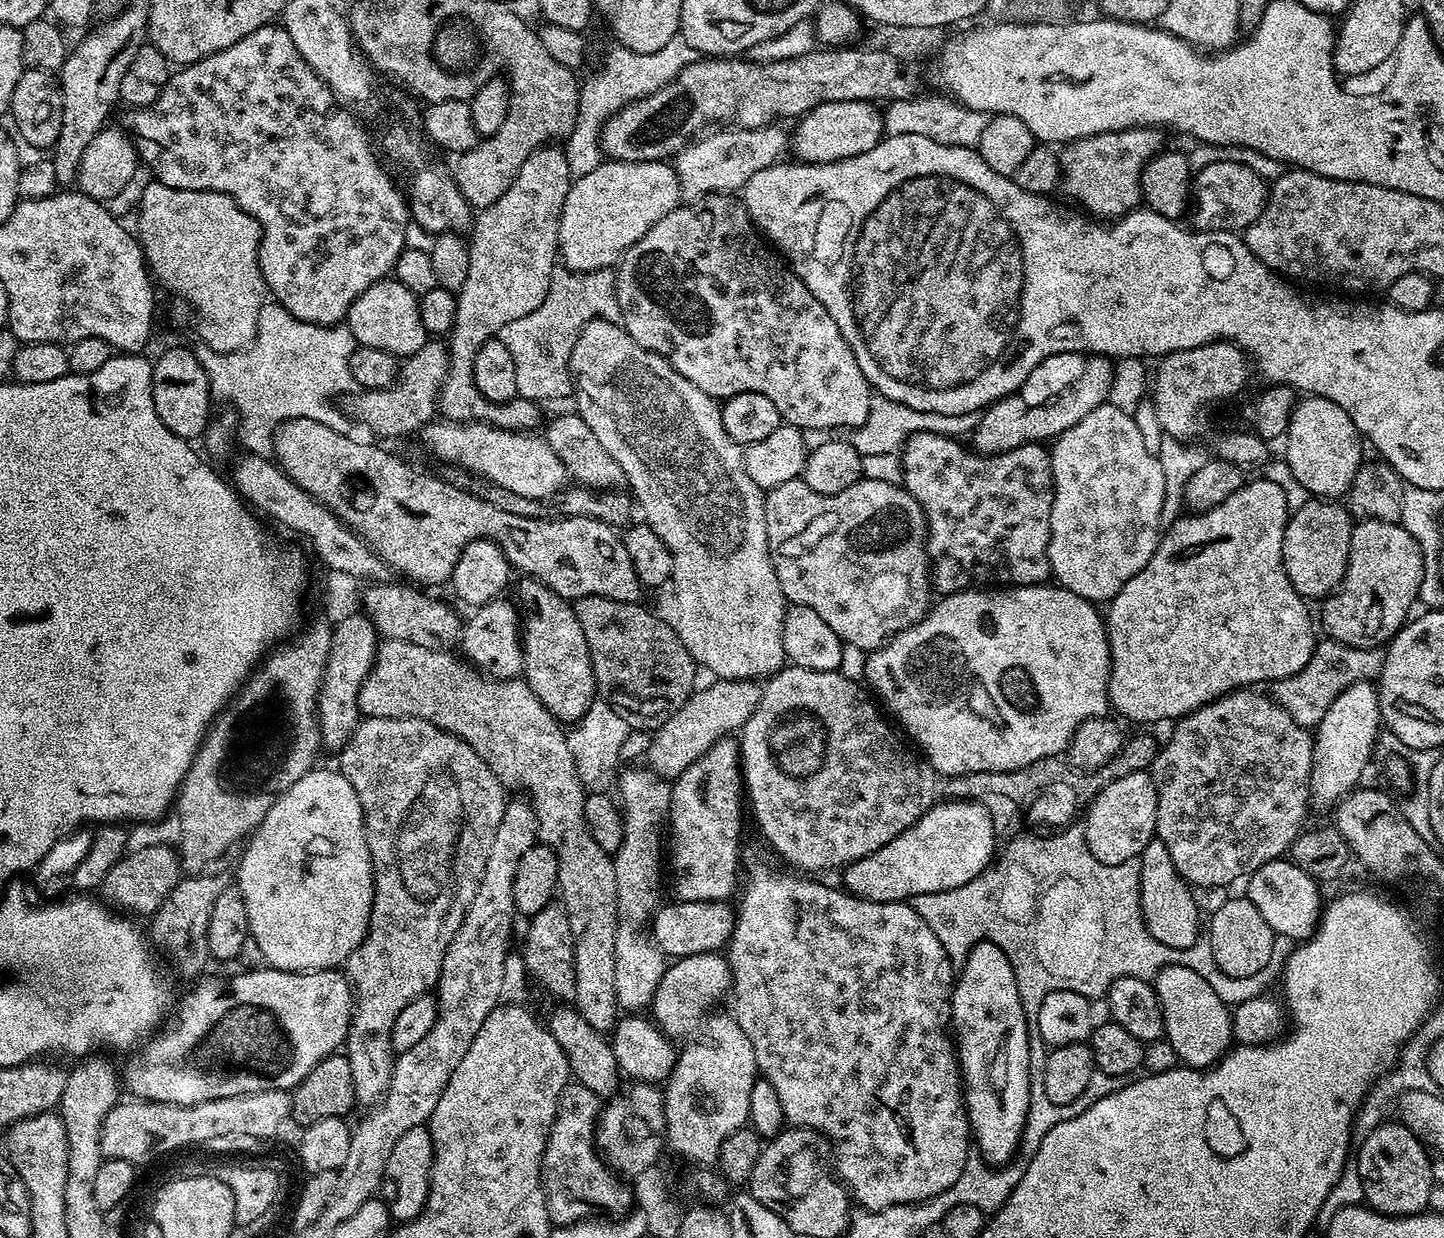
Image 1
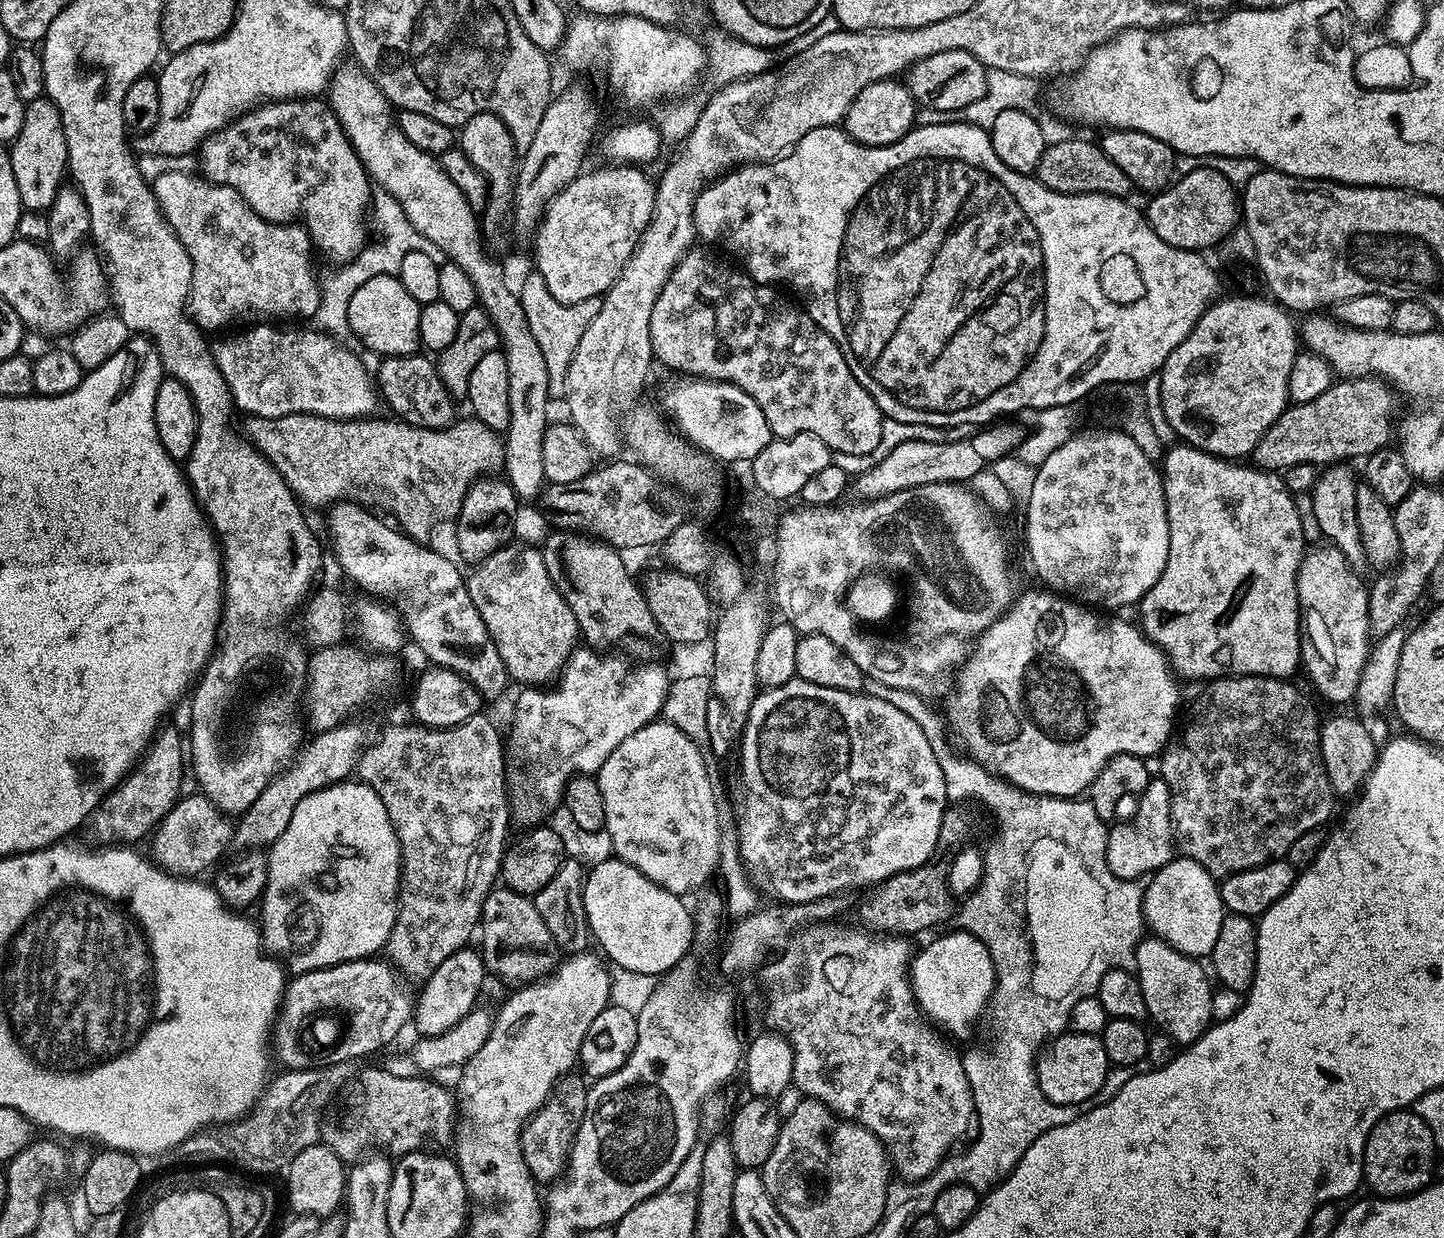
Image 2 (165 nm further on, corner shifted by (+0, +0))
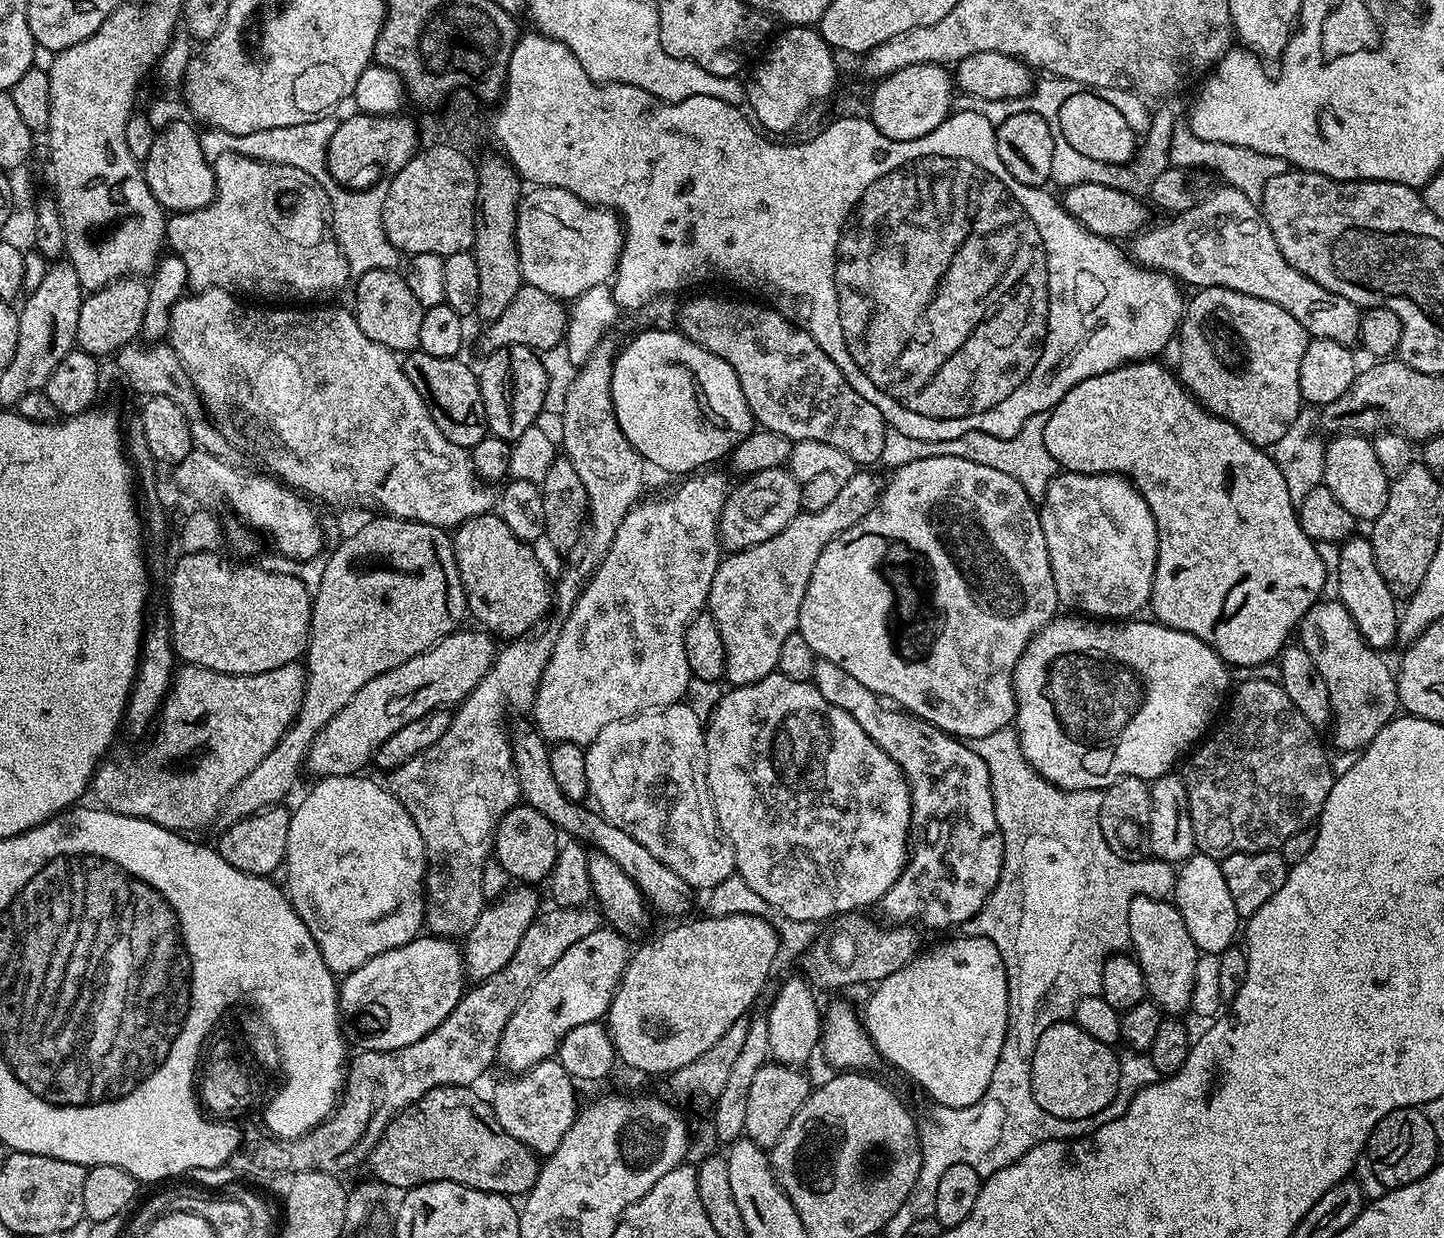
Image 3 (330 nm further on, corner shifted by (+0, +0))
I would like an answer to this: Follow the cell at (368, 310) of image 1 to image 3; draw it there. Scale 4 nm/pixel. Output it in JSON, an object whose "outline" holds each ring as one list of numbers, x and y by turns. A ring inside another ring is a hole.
{"outline":[[380,268,362,274,355,284,354,315,366,338,386,346,397,354,417,351,425,308,420,305,418,298,414,298,414,290,410,290,407,279,399,271]]}

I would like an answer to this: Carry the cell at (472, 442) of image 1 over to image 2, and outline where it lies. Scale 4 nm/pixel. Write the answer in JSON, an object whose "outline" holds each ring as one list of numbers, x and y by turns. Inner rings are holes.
{"outline":[[291,412,269,420,265,416,248,416,242,432,280,471,301,505,324,510,349,498,362,498,358,496,366,495,369,488,384,499,386,507,392,508,396,515,395,523,413,538,423,537,423,532,435,520,455,517,468,488,485,474,495,473,495,468,500,470,504,467,501,437,481,420,460,418,448,428,419,428,399,418,376,419,331,420,309,412]]}

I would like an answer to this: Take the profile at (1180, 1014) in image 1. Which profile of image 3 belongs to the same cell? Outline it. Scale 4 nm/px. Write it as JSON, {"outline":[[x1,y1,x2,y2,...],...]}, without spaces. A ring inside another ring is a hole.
{"outline":[[1145,896,1134,898,1128,911,1128,933,1132,939,1130,948,1134,959,1144,975,1147,999,1157,1004,1161,1013,1187,1013,1192,1006,1194,970,1201,953,1175,903]]}

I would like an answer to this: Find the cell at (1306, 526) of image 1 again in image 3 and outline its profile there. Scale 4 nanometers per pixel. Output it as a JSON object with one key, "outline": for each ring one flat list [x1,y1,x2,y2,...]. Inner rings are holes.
{"outline":[[1321,598,1310,606,1298,625,1299,643,1314,658,1314,666,1318,666,1318,674,1322,674,1326,682,1326,690,1330,690,1330,702,1334,723,1331,725,1332,740,1344,752,1359,753,1368,747,1368,743,1394,719,1398,712,1398,693,1396,690,1397,677,1388,669,1388,664,1383,660,1381,653,1372,648,1362,638,1354,618,1346,610,1346,606,1339,599]]}

